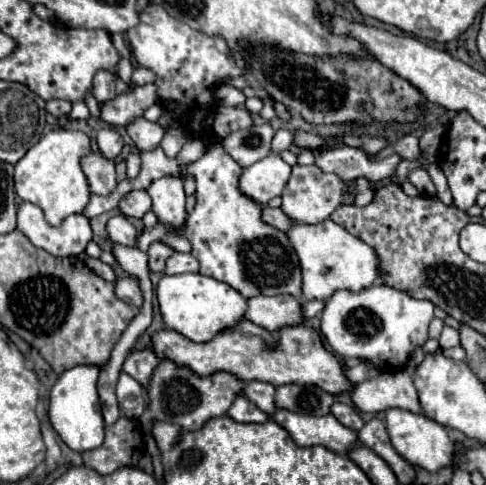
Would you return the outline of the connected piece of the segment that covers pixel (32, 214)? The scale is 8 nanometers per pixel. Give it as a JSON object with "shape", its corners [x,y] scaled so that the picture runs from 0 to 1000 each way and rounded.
{"shape":[[[56,414],[35,427],[35,472],[72,509],[93,513],[113,530],[154,530],[171,522],[191,489],[179,447],[142,443],[121,468],[109,468],[93,456],[84,431]]]}

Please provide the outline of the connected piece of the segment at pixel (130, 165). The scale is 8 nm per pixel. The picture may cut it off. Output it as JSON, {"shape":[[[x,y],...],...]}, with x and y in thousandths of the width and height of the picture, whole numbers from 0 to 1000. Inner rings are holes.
{"shape":[[[265,315],[253,324],[257,340],[261,340],[261,369],[278,369],[286,361],[286,348],[290,348],[290,328],[286,328],[286,315]]]}

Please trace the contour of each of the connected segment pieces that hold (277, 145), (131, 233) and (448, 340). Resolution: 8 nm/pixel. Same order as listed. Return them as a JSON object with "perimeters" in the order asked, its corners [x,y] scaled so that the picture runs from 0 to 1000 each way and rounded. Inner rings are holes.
{"perimeters":[[[[574,266],[562,282],[562,295],[558,295],[558,311],[562,315],[578,315],[582,307],[595,307],[603,295],[603,274],[599,270],[586,270],[586,266]]],[[[233,443],[220,456],[220,480],[224,480],[228,497],[249,501],[249,505],[261,505],[261,509],[274,509],[278,505],[278,493],[282,493],[282,476],[261,456],[257,443]]],[[[916,670],[912,682],[907,682],[907,695],[903,695],[903,711],[907,720],[922,720],[944,711],[944,687],[932,674]]]]}

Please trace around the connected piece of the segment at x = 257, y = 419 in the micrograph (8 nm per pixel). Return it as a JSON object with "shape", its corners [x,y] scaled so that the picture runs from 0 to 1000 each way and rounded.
{"shape":[[[488,819],[471,839],[467,856],[488,872],[545,872],[553,864],[549,852],[525,843],[525,835],[516,835],[516,827],[508,827],[504,819]]]}

